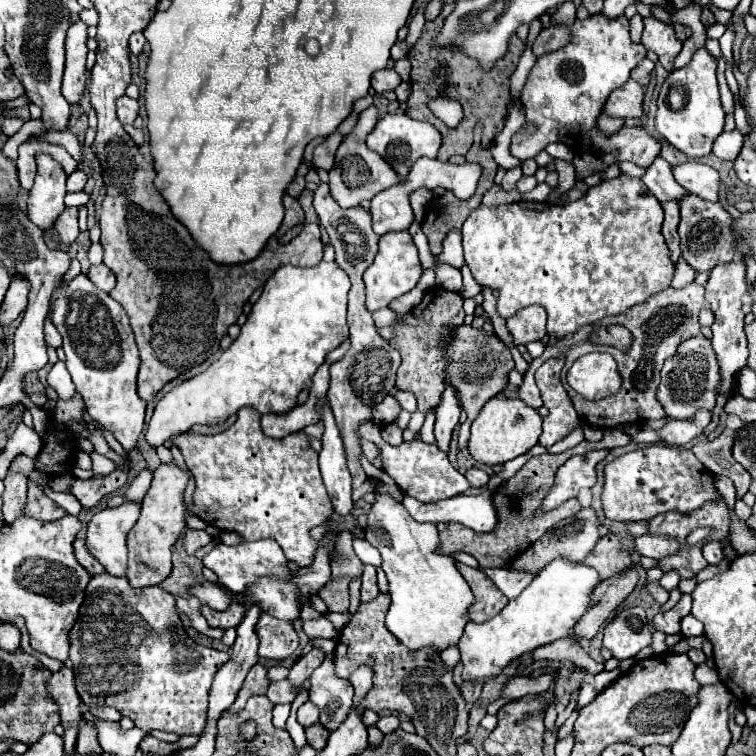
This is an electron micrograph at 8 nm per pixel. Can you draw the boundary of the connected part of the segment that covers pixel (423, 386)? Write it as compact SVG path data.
M435 288L437 292L427 292L419 306L415 306L409 314L403 316L399 324L393 326L397 332L395 342L391 340L391 346L399 350L403 362L397 370L397 388L409 390L415 394L419 412L427 412L429 408L435 408L439 404L439 396L445 386L445 368L447 358L443 354L443 332L445 328L459 328L463 324L465 312L461 310L463 298L457 292L447 292L441 288Z

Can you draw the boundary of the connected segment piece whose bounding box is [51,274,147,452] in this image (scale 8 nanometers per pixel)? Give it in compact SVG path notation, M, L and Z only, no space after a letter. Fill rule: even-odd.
M79 274L71 280L69 286L59 286L53 292L51 298L53 306L53 324L57 326L59 334L63 336L63 350L67 354L67 370L73 378L73 384L77 392L83 396L87 414L103 424L107 430L115 434L115 438L121 442L125 452L131 452L139 440L139 434L143 430L145 422L145 402L137 394L137 370L139 370L139 352L133 340L133 332L129 326L129 316L121 308L119 302L115 302L109 294L101 292L87 276Z

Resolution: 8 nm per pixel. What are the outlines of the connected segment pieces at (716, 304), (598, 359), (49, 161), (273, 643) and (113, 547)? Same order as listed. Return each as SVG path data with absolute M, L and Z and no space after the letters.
M733 260L729 264L719 264L717 268L711 270L705 288L707 288L705 300L709 302L709 308L715 314L715 322L711 326L711 330L713 330L711 342L713 342L713 350L717 354L717 362L721 368L719 392L729 392L733 388L733 378L735 378L737 370L741 370L747 364L747 340L745 340L745 332L743 332L745 314L741 312L741 298L749 290L749 282L745 276L745 262Z
M585 354L567 372L569 386L587 400L601 400L621 390L621 376L611 354Z
M37 154L37 176L29 192L27 208L31 222L41 230L51 228L57 216L65 210L65 180L67 174L57 160L49 154Z
M267 612L261 614L255 630L259 636L259 656L263 658L283 660L289 658L299 646L299 638L293 626L287 620L267 616Z
M125 500L117 508L97 512L87 528L87 548L105 566L105 572L125 578L127 532L139 518L141 502Z

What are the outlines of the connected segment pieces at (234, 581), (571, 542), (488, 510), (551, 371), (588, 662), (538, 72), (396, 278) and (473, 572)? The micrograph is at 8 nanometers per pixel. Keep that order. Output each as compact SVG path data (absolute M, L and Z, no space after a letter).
M255 540L255 542L243 542L239 546L227 546L227 544L219 544L215 546L205 558L203 564L213 570L219 576L219 582L229 588L231 592L245 592L245 588L249 588L249 584L255 584L261 576L267 578L277 578L277 580L291 580L291 570L287 566L287 558L283 554L283 550L279 548L279 544L275 544L273 540Z
M581 508L575 516L561 520L559 524L555 524L543 538L539 538L531 548L527 548L517 560L513 560L511 568L515 570L529 570L529 572L539 572L541 568L545 568L551 560L559 558L559 556L569 556L571 560L585 560L587 554L595 548L595 544L599 542L601 534L599 534L599 518L597 512L593 508Z
M483 490L477 494L453 496L447 500L439 500L433 504L423 504L410 496L403 498L403 506L411 514L413 520L419 522L461 522L475 532L493 532L497 528L497 510L493 504L493 492Z
M551 358L535 372L535 382L541 390L543 406L549 408L549 416L543 420L543 434L539 438L539 444L545 448L563 440L577 426L579 420L573 402L569 400L561 384L561 368L563 358Z
M567 636L567 638L555 640L553 644L545 644L541 648L535 648L531 652L531 658L533 660L547 660L547 662L569 660L571 664L575 664L575 666L587 670L591 676L595 676L597 672L603 670L604 663L593 662L591 656L587 654L587 648L589 648L589 642L581 644L581 640L577 640L575 636Z
M593 14L587 20L575 20L573 24L579 24L575 40L555 52L539 56L527 76L521 104L525 108L525 118L535 122L537 130L531 136L515 136L513 154L527 160L539 154L547 142L562 142L580 154L617 150L617 160L629 160L647 168L657 158L661 146L642 127L623 127L613 136L601 136L595 130L595 120L601 114L605 100L629 80L631 70L645 58L647 50L641 44L631 42L625 16L611 20L603 14Z
M407 230L403 232L387 232L379 240L379 252L375 256L375 262L365 270L363 282L365 282L365 308L369 312L387 308L395 298L407 294L409 290L415 288L423 274L419 256L417 256L417 246Z
M457 562L457 570L461 570L463 578L469 582L475 602L469 608L469 616L473 622L485 622L493 618L509 600L501 590L481 570L475 569L461 562Z

